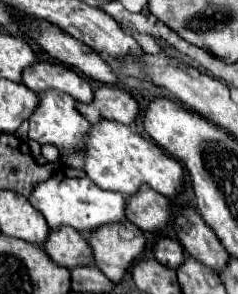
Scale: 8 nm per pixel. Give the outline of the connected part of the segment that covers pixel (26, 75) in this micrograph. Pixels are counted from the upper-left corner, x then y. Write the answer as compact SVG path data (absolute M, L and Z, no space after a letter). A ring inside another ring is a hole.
M35 63L23 71L23 83L35 91L43 93L49 89L69 93L79 103L91 103L93 101L93 89L87 79L77 75L73 69L67 69L63 65L51 65L51 63Z

